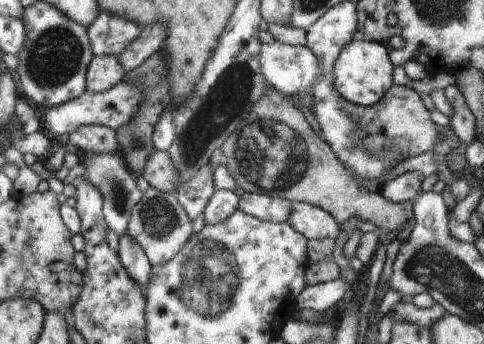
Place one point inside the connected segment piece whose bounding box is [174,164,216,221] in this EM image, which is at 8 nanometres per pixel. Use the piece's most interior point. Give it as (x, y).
(194, 195)

